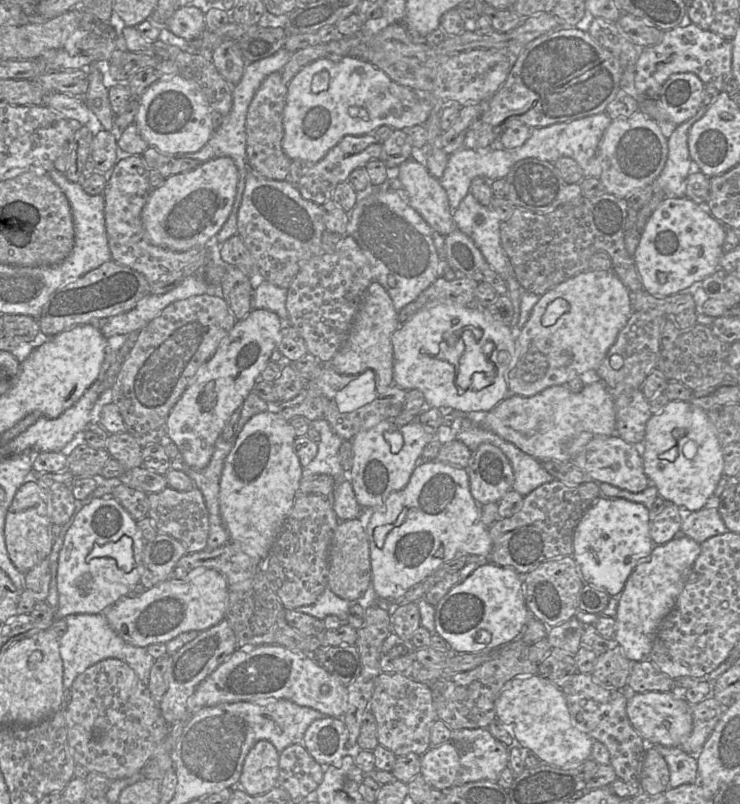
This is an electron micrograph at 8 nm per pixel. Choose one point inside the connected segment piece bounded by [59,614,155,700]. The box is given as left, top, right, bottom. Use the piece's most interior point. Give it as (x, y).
(89, 639)

